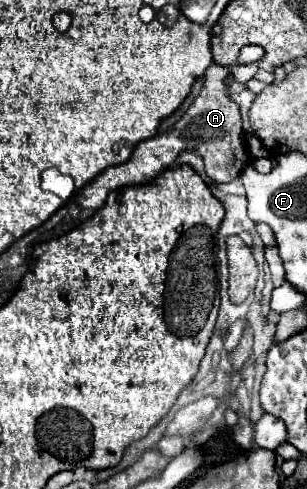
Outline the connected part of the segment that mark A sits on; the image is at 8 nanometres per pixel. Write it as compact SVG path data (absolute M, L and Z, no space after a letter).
M211 64L205 72L205 84L201 94L195 98L195 102L189 106L185 116L177 122L177 128L147 138L137 148L133 150L131 158L119 166L107 168L103 174L99 174L93 182L99 182L99 190L85 194L83 200L79 200L81 208L101 208L105 202L105 196L121 186L137 186L137 184L147 184L151 182L161 170L169 168L179 152L183 148L193 148L205 162L205 170L213 182L231 182L239 176L243 164L247 164L251 158L247 156L247 150L243 148L243 126L241 126L241 116L239 116L239 106L229 100L223 78L227 78L229 72L227 68L219 64Z

